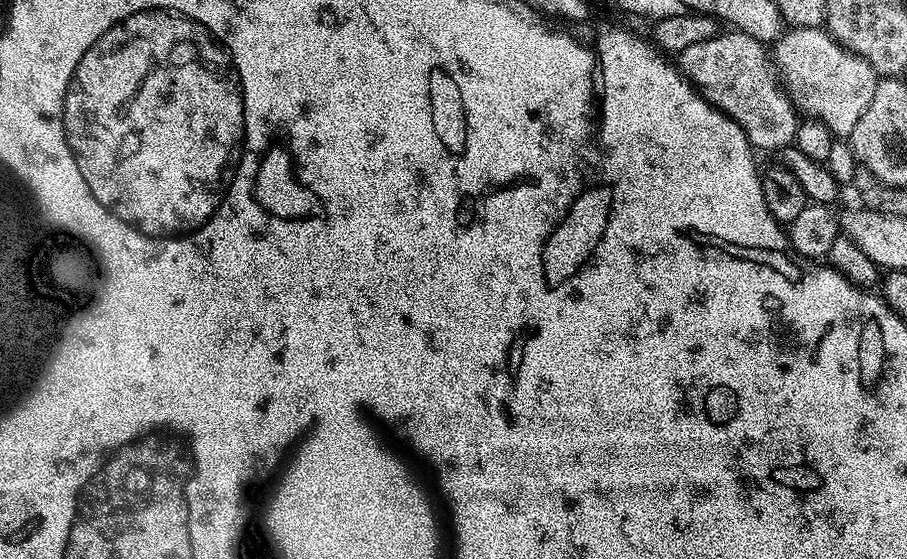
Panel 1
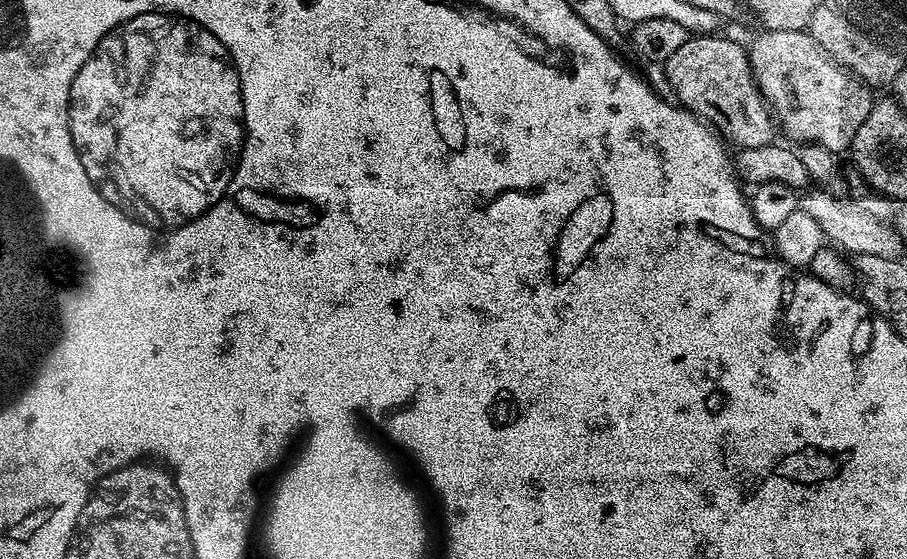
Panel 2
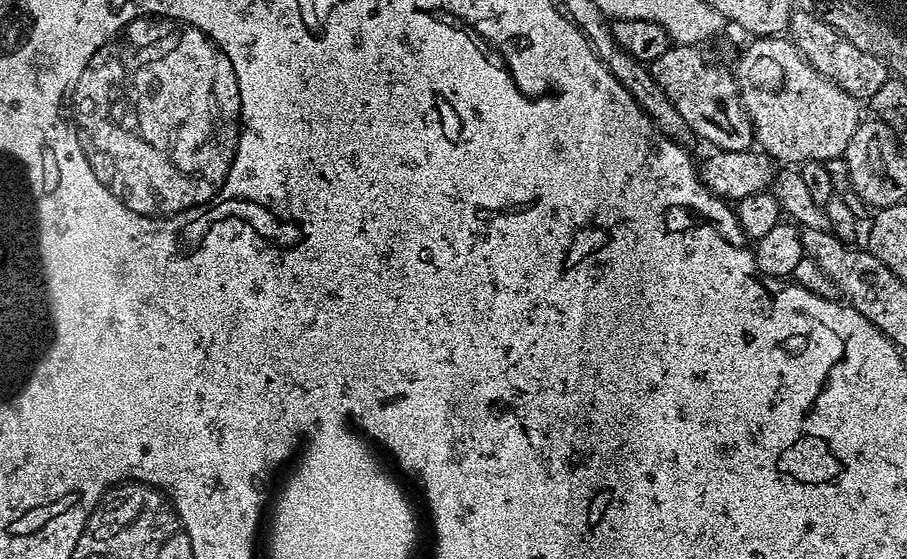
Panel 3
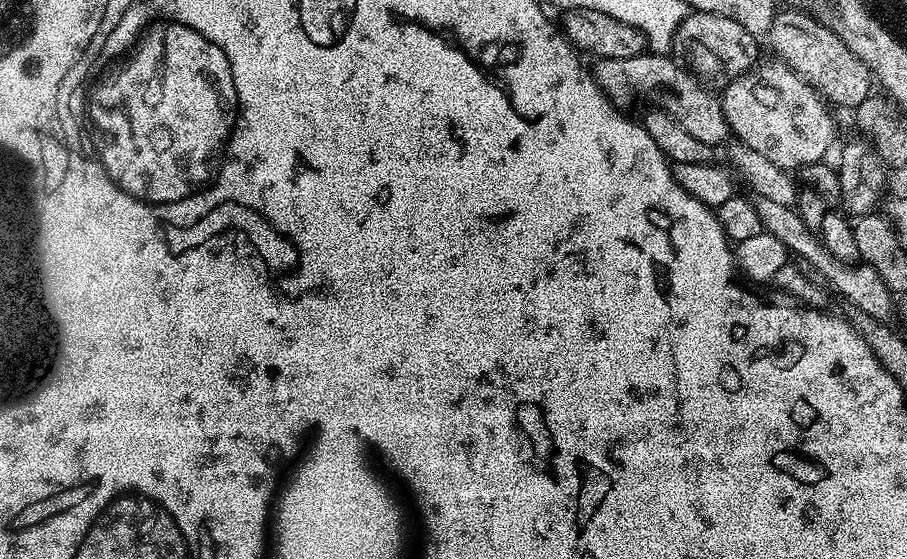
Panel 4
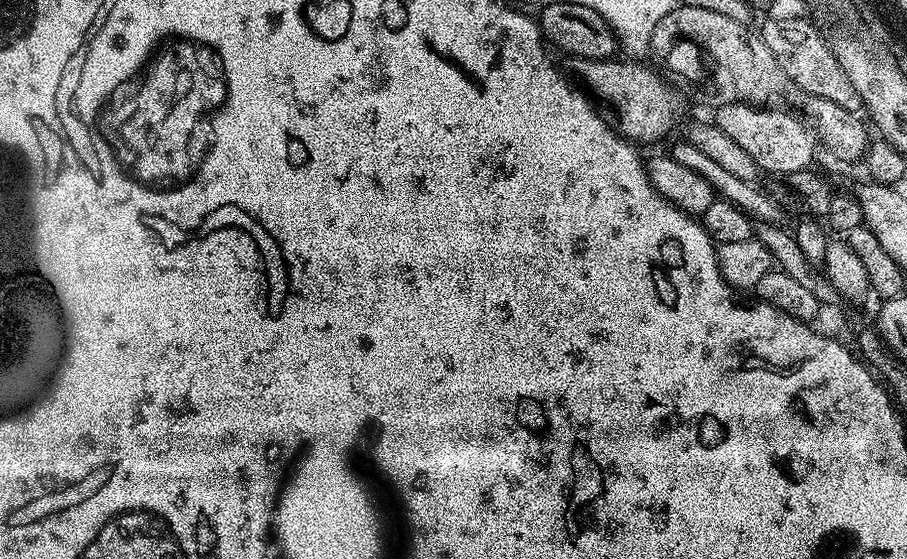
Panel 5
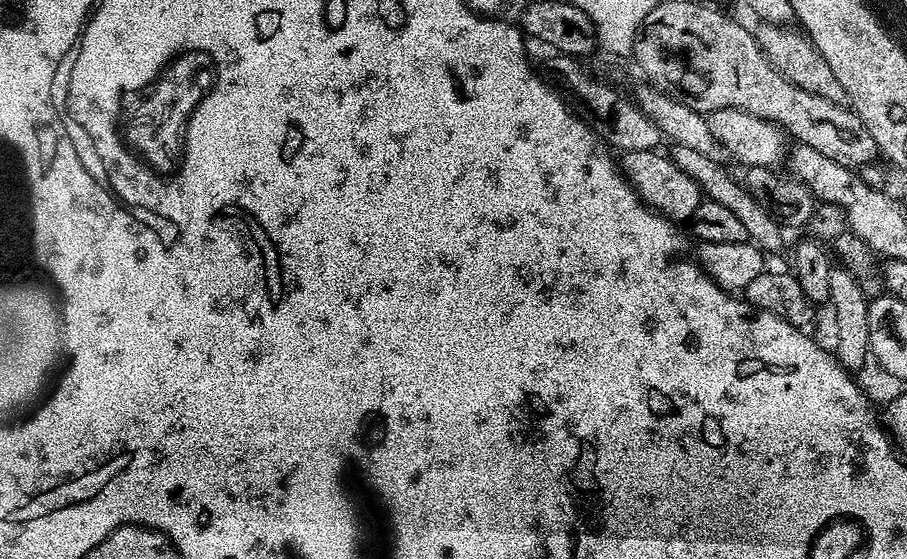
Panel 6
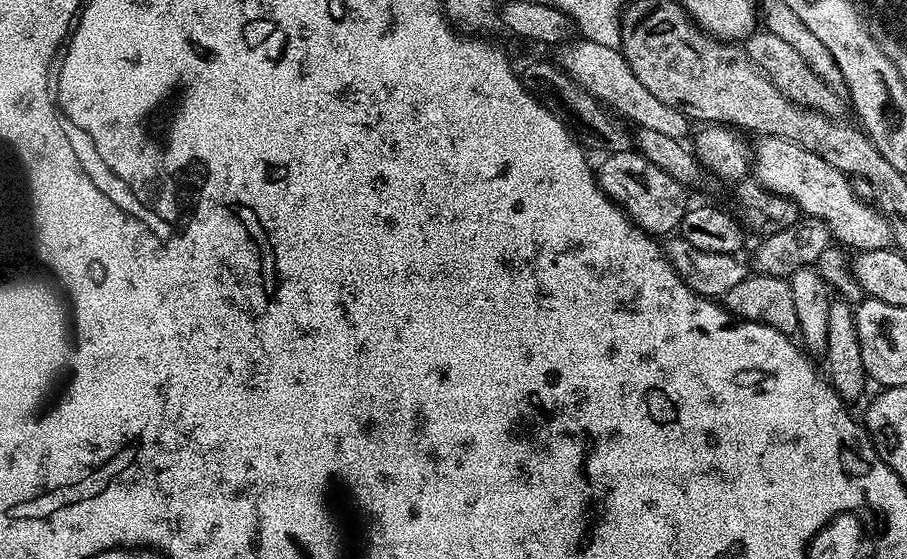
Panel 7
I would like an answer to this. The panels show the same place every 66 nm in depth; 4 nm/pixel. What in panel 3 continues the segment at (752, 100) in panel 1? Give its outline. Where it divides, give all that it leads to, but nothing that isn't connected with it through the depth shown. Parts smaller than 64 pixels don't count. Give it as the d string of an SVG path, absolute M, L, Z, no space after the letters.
M694 44L669 46L662 58L651 61L652 76L662 86L666 98L674 102L674 110L682 114L686 126L690 126L693 137L713 144L713 149L725 152L738 150L747 152L753 147L752 123L740 101L733 69L704 53L703 47Z

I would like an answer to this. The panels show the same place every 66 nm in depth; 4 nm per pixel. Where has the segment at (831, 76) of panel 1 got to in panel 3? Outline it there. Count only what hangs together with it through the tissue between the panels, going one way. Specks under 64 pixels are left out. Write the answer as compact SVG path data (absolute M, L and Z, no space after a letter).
M783 35L762 36L753 39L751 43L741 54L740 61L734 64L734 75L740 91L740 101L752 123L755 143L760 144L762 151L772 157L773 161L784 166L799 166L807 160L825 162L843 157L862 119L861 101L846 94L846 90L842 90L832 80L818 74L818 70L810 66L808 59L798 51L791 39Z

